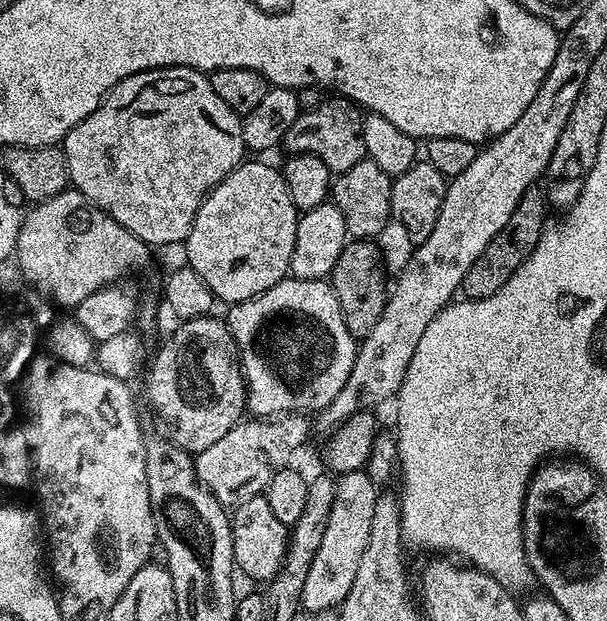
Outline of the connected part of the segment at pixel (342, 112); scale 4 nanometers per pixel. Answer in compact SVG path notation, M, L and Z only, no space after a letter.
M325 97L318 109L300 112L294 125L290 125L290 133L286 133L282 147L288 155L310 153L314 157L319 157L333 176L341 175L366 157L362 141L363 124L364 115L361 108L351 99Z

